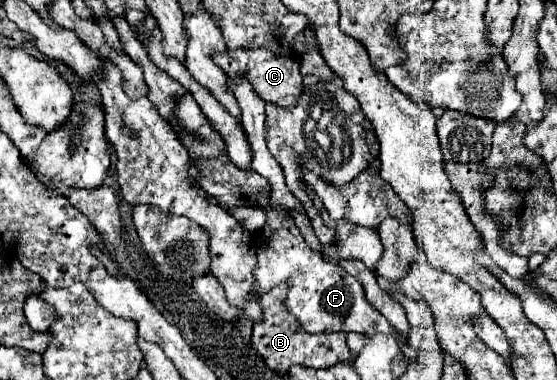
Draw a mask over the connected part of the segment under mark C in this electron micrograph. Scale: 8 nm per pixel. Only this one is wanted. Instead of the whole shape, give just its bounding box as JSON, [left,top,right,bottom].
[213,46,303,108]

